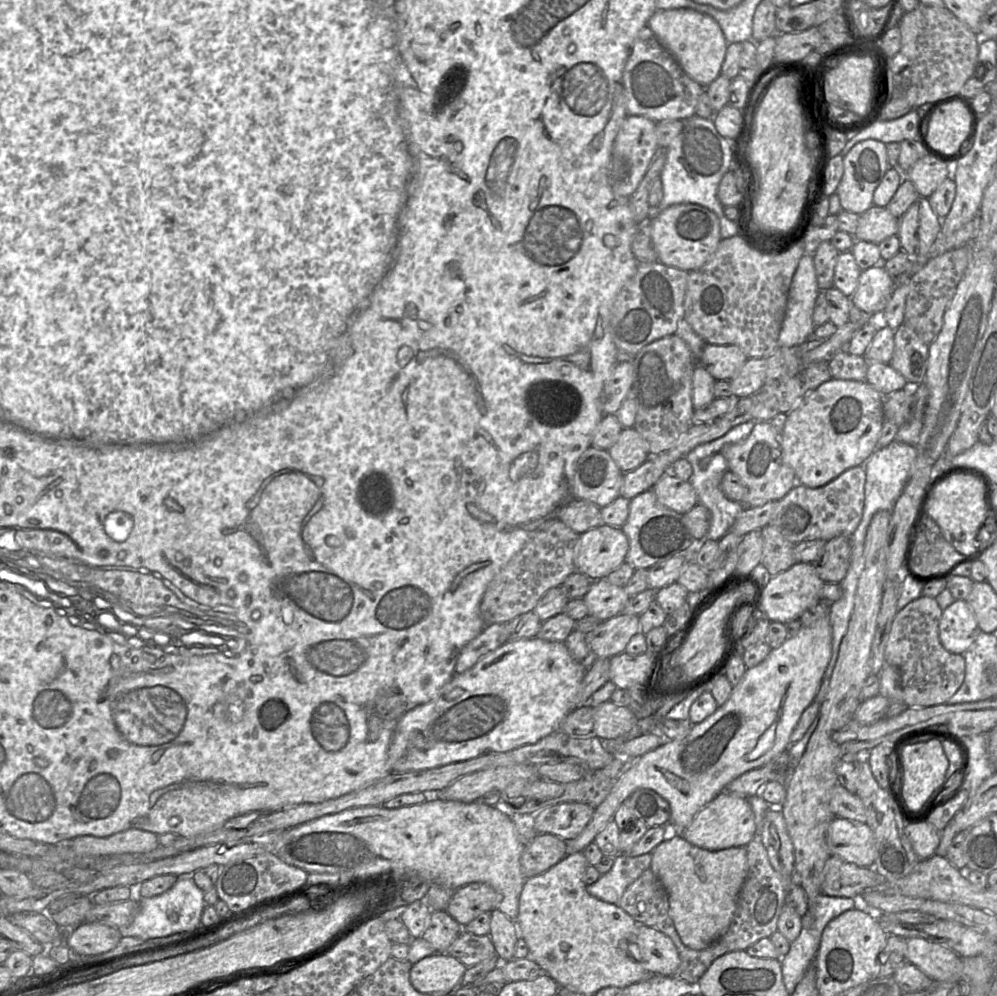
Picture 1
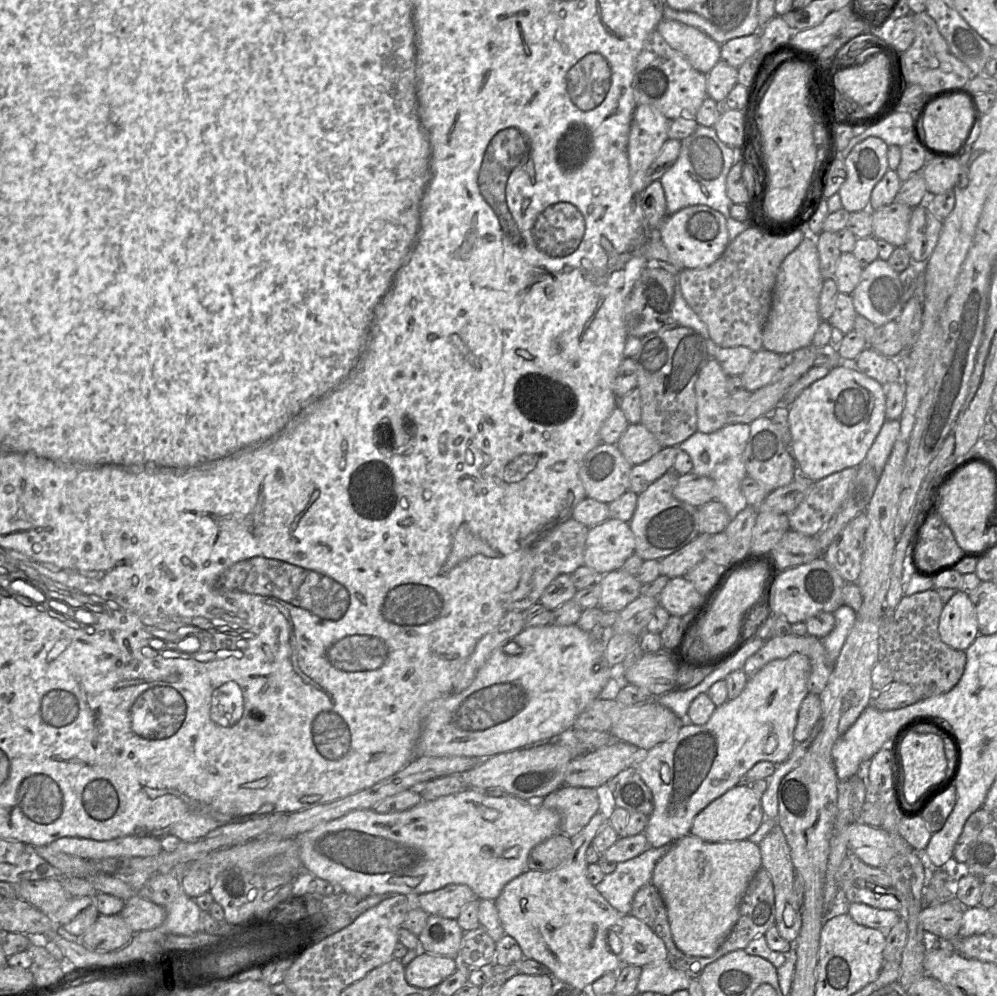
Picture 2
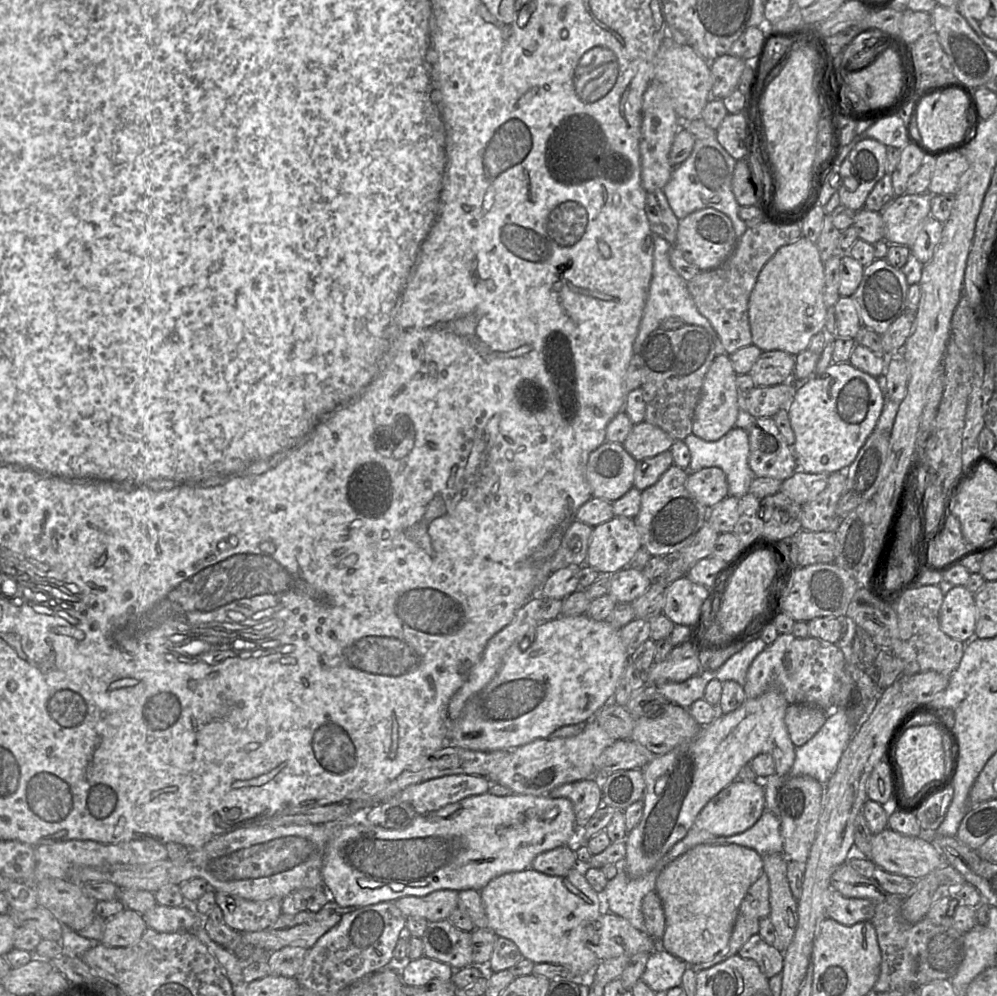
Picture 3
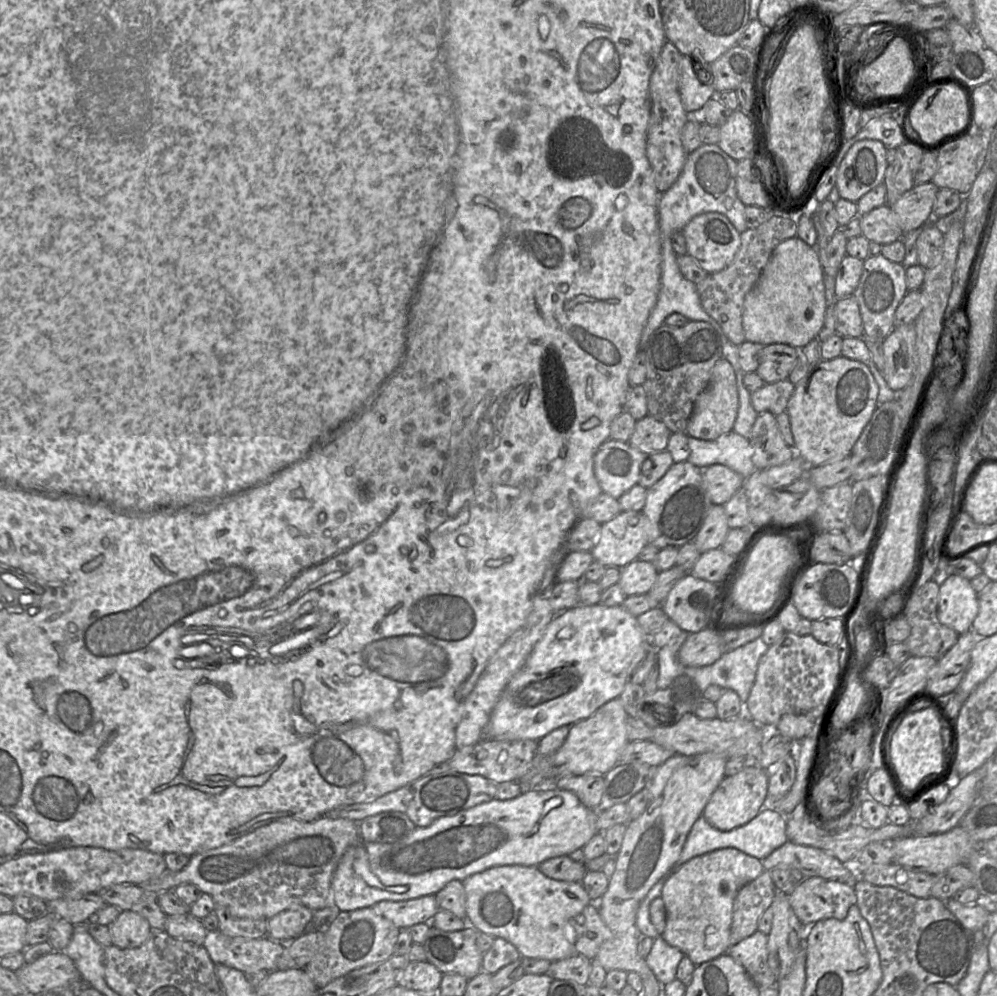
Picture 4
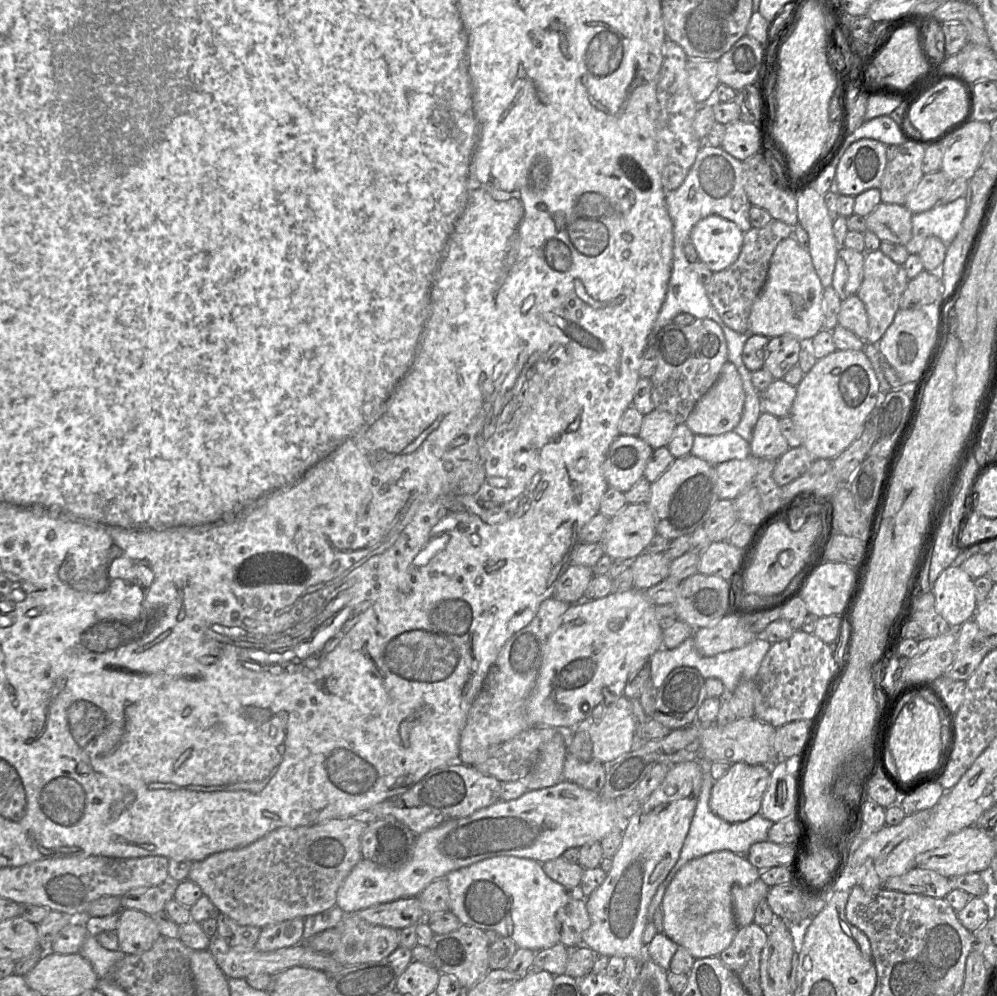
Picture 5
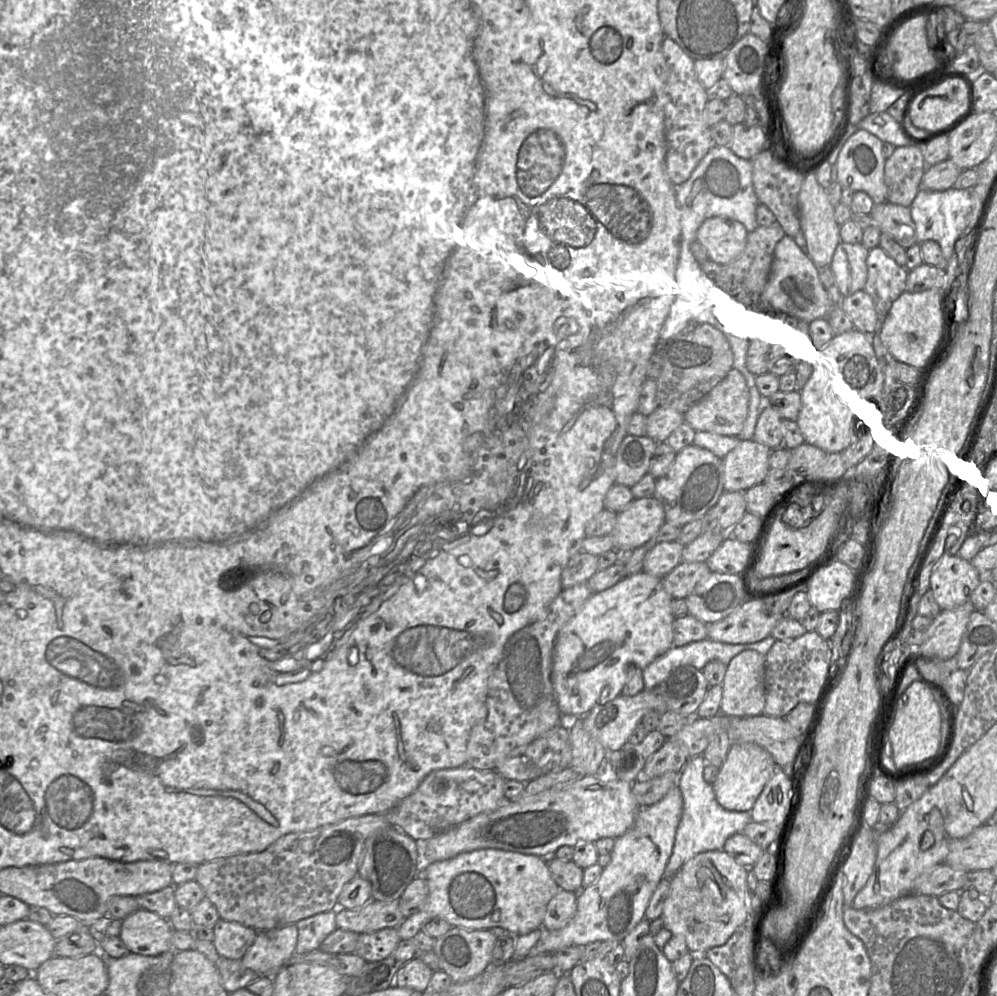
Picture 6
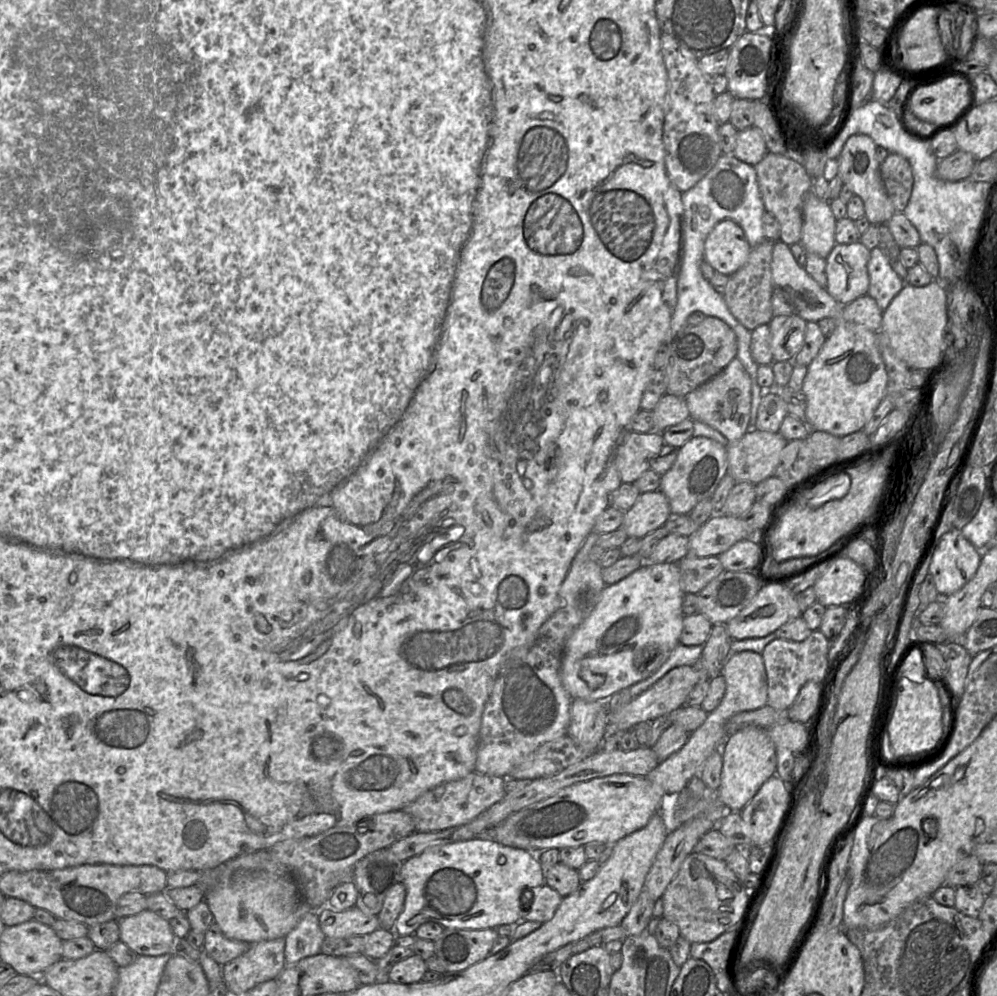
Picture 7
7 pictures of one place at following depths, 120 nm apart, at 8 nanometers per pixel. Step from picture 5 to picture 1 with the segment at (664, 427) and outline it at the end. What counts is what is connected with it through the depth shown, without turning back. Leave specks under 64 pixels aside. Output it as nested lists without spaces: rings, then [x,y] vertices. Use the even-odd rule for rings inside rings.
[[[623,427],[616,442],[607,451],[623,473],[638,468],[650,457],[648,442],[633,427]]]

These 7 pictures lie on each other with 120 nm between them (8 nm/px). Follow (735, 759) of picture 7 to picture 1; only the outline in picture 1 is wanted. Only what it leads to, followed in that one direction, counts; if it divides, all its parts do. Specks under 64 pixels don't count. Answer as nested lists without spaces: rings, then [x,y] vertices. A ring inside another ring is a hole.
[[[724,790],[696,814],[686,829],[678,833],[694,846],[718,851],[746,847],[757,833],[757,827],[748,798]]]

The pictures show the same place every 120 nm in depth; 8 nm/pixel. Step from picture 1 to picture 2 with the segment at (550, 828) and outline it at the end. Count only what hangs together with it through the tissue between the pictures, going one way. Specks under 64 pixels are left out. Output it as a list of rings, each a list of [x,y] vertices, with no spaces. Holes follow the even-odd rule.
[[[563,785],[540,803],[559,813],[560,832],[570,838],[577,835],[599,810],[598,791],[595,788]]]

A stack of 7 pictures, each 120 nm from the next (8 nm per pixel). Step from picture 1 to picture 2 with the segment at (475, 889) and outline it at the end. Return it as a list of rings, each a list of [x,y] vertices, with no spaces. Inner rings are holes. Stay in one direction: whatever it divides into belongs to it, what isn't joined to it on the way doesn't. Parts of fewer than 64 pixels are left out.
[[[449,884],[438,890],[411,897],[411,899],[412,907],[418,907],[428,915],[456,920],[462,907],[477,900],[477,897],[466,885]]]

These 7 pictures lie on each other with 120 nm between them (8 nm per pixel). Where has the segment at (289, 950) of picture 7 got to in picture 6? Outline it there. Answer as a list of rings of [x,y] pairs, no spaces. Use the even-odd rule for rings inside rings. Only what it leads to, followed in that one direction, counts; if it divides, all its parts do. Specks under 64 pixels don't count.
[[[336,910],[321,912],[296,923],[298,938],[295,954],[319,949],[323,940],[337,929]]]

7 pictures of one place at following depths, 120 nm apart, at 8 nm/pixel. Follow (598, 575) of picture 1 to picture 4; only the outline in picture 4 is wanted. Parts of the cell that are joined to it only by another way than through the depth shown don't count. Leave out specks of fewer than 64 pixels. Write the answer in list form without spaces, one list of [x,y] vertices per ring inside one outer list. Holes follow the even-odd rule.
[[[621,511],[601,524],[599,535],[590,551],[604,567],[624,568],[636,560],[648,544],[647,518],[642,511]]]

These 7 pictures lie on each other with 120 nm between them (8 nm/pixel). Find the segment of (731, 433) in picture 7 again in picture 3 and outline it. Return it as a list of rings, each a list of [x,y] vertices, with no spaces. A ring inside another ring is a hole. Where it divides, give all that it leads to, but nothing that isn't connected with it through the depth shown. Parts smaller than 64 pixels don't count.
[[[729,355],[716,356],[703,380],[700,397],[694,412],[692,434],[704,441],[717,441],[735,427],[740,409],[736,377],[737,374],[732,367]]]

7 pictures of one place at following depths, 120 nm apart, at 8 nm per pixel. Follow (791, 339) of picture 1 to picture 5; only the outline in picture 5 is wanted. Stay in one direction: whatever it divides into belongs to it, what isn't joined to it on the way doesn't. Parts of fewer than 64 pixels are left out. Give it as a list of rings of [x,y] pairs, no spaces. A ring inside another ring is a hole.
[[[794,236],[781,240],[771,257],[766,282],[752,305],[748,333],[768,338],[790,335],[801,342],[809,342],[824,329],[823,290],[808,249]]]

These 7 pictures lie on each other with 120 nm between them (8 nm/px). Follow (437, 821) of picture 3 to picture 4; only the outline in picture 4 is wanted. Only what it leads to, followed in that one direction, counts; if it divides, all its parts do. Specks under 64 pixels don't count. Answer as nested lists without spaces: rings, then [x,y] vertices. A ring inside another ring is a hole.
[[[547,785],[540,788],[525,788],[523,792],[515,798],[508,800],[498,800],[494,798],[488,802],[459,811],[453,816],[438,818],[427,827],[416,827],[411,833],[395,843],[383,844],[359,841],[357,844],[350,846],[346,850],[333,873],[331,882],[331,905],[335,906],[341,912],[353,911],[360,908],[372,907],[374,904],[385,900],[405,901],[426,895],[435,895],[452,880],[463,881],[465,878],[473,874],[495,866],[523,865],[538,867],[539,864],[547,859],[564,855],[569,856],[569,854],[576,849],[583,848],[584,845],[586,845],[590,839],[599,832],[597,829],[597,816],[598,810],[592,810],[584,806],[573,792],[555,788],[552,785]]]

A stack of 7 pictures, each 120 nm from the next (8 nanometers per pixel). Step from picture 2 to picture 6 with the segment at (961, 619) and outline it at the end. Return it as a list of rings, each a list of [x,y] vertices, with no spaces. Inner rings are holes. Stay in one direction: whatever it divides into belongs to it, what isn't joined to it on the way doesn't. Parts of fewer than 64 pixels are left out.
[[[944,554],[933,567],[930,588],[941,610],[952,610],[971,600],[971,594],[980,582],[981,573],[971,561],[962,558],[959,554]]]

